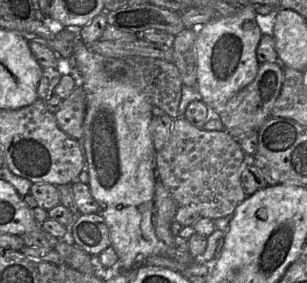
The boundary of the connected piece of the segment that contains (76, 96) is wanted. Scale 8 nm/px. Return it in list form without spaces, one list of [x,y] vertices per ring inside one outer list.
[[[76,86],[54,113],[58,126],[70,137],[81,140],[86,112],[86,95],[82,86]]]

